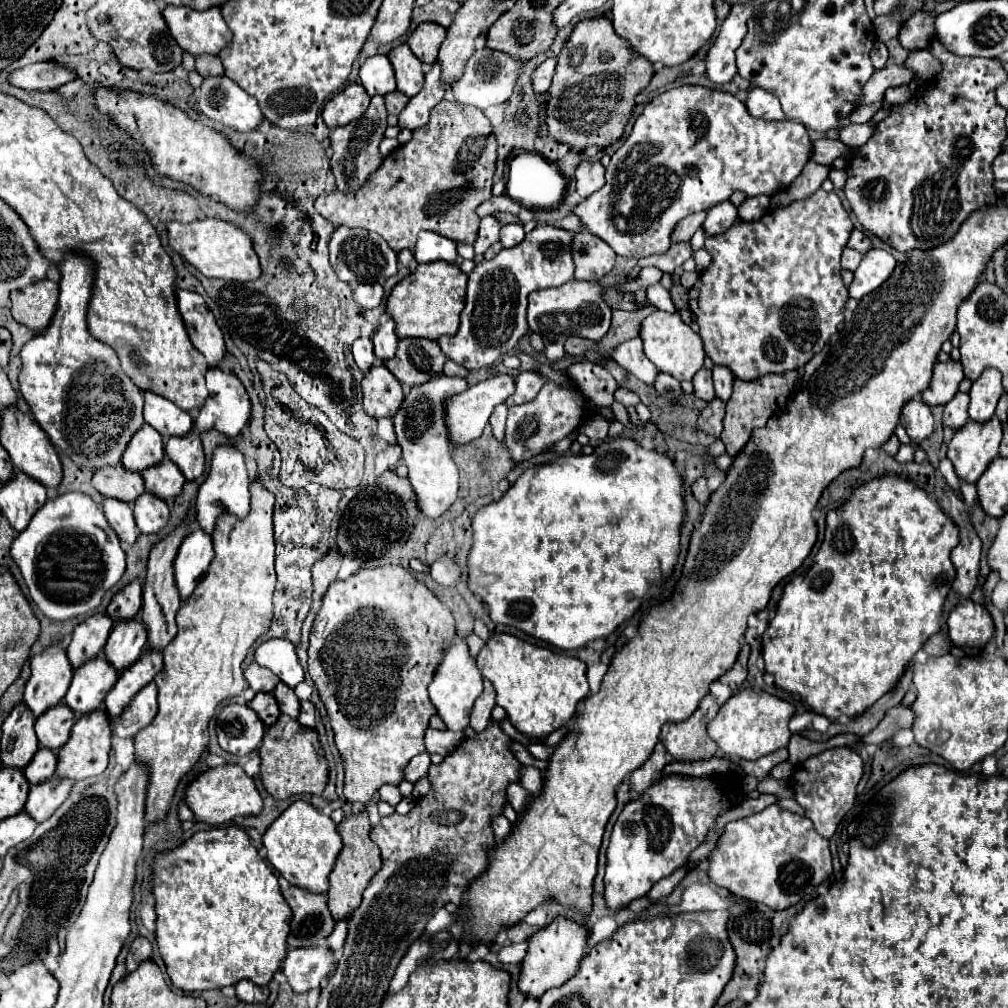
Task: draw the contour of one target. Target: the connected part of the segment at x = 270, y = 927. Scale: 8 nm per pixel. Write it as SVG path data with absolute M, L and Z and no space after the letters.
M236 826L196 832L184 844L158 852L152 860L152 894L156 902L156 944L172 984L184 992L232 986L246 978L266 986L286 956L290 906L270 866L258 856L244 830Z

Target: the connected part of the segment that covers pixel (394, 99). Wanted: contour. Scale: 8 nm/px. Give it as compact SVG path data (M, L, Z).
M394 90L390 94L386 94L386 110L388 114L400 114L400 110L406 106L408 96L402 94L400 90Z

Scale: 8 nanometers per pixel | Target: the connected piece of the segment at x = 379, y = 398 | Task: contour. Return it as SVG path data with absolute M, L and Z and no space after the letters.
M376 362L370 372L364 374L362 394L364 410L372 418L392 418L404 400L402 384L382 362Z

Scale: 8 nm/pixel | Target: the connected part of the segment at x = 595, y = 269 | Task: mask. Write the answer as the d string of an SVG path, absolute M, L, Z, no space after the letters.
M582 230L572 238L572 258L576 266L576 280L598 280L614 268L616 254L606 242L588 230Z

